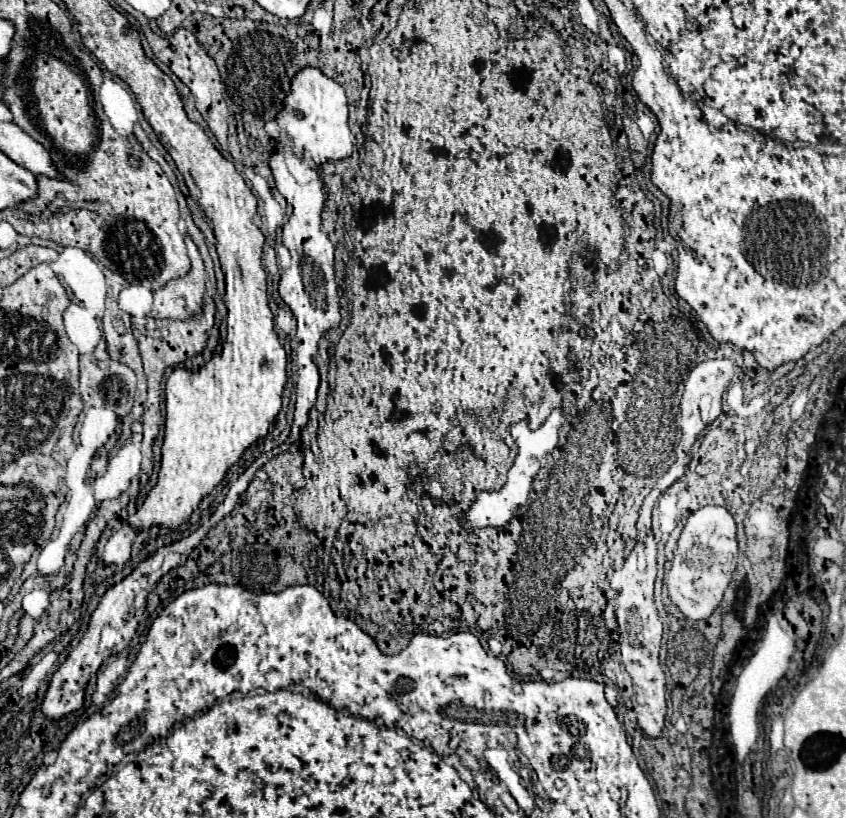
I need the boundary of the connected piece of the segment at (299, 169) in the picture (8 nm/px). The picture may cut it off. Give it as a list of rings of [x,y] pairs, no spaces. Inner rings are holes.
[[[304,68],[292,80],[290,94],[284,102],[284,110],[280,118],[276,118],[280,126],[278,150],[272,154],[270,168],[276,180],[278,192],[292,204],[292,216],[284,224],[282,242],[292,254],[292,266],[282,272],[280,276],[280,296],[290,306],[297,321],[296,338],[296,366],[298,366],[298,398],[296,398],[296,412],[292,424],[292,438],[294,442],[300,430],[308,422],[308,412],[316,402],[316,390],[320,382],[318,366],[314,362],[318,340],[330,328],[338,328],[340,324],[340,308],[338,308],[338,292],[334,282],[334,244],[330,242],[328,234],[322,232],[320,214],[326,202],[324,182],[320,166],[328,160],[344,160],[354,150],[354,138],[348,128],[348,104],[344,88],[324,76],[318,68]]]

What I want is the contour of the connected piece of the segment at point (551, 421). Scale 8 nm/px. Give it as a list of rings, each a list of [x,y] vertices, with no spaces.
[[[560,408],[552,410],[552,414],[546,418],[546,422],[538,430],[530,430],[526,420],[510,424],[510,434],[512,434],[512,438],[514,438],[514,442],[518,446],[518,456],[516,456],[514,464],[510,466],[506,482],[504,482],[504,486],[500,490],[490,490],[490,492],[480,490],[476,494],[476,500],[470,504],[470,508],[464,514],[458,514],[458,522],[468,534],[472,534],[476,528],[484,528],[484,526],[504,528],[512,520],[514,512],[520,506],[524,506],[524,500],[528,498],[528,492],[532,490],[532,480],[540,472],[540,458],[544,454],[552,452],[558,446],[558,430],[560,430],[562,424],[564,424],[564,416],[562,416]]]

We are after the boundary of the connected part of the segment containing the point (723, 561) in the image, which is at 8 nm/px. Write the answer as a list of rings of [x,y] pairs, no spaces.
[[[704,506],[688,518],[666,578],[668,596],[686,618],[704,620],[714,614],[732,580],[732,572],[736,570],[736,554],[736,522],[724,506]]]

